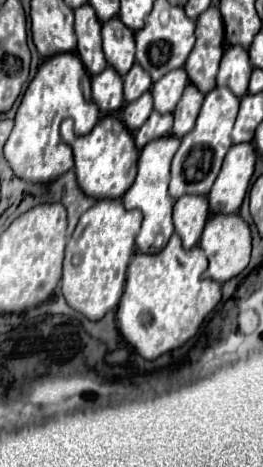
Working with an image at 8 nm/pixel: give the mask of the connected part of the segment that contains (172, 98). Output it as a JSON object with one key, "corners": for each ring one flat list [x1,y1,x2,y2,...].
{"corners":[[185,69,169,71,157,83,153,83,151,95,153,95,153,101,155,101,155,111,171,113,177,107,181,93,183,93,187,83,189,83,189,77,187,77]]}

